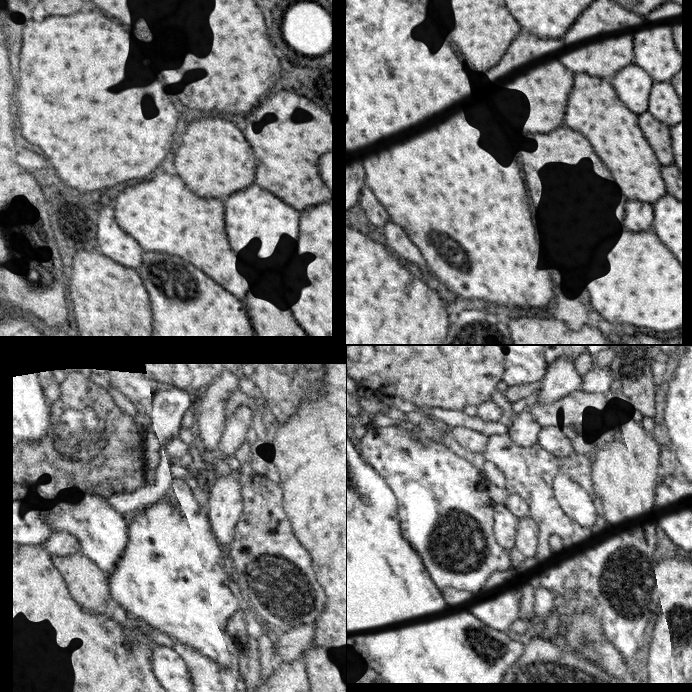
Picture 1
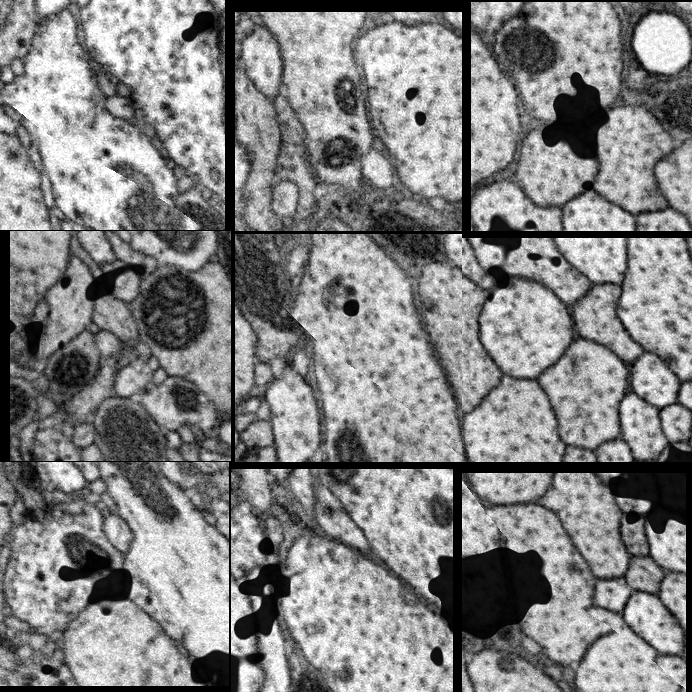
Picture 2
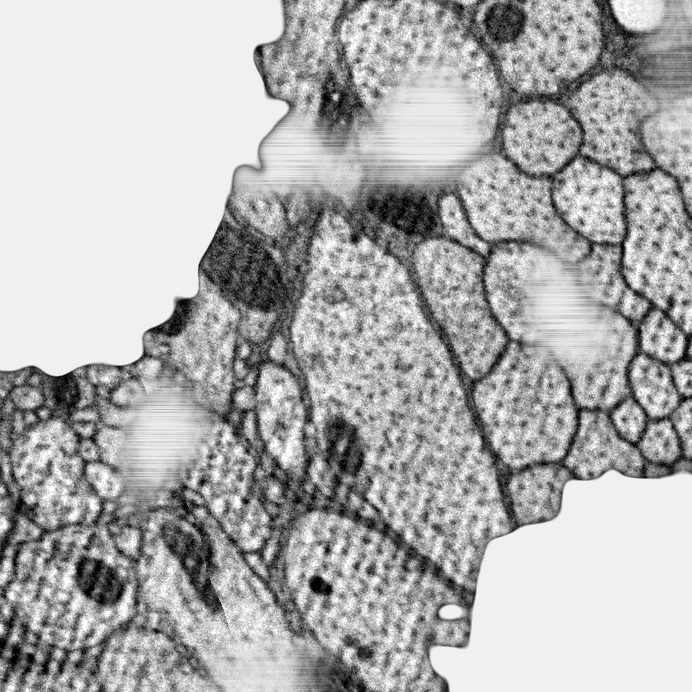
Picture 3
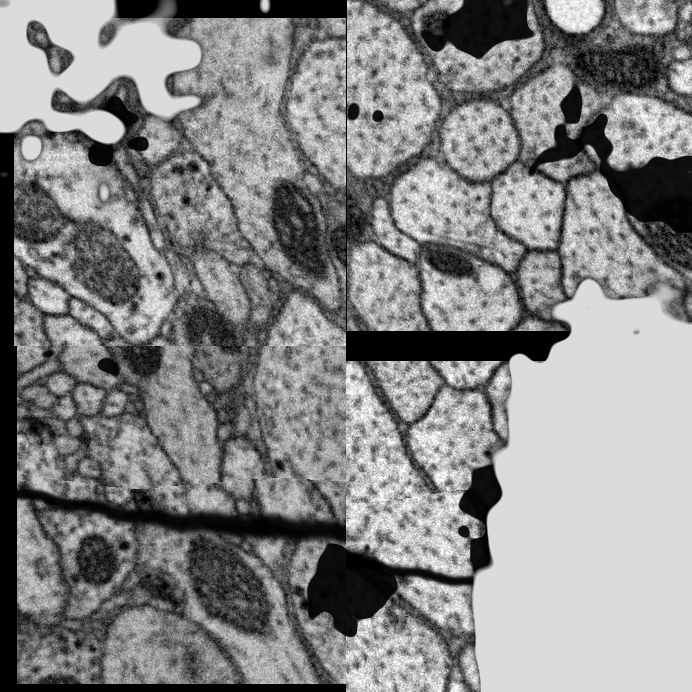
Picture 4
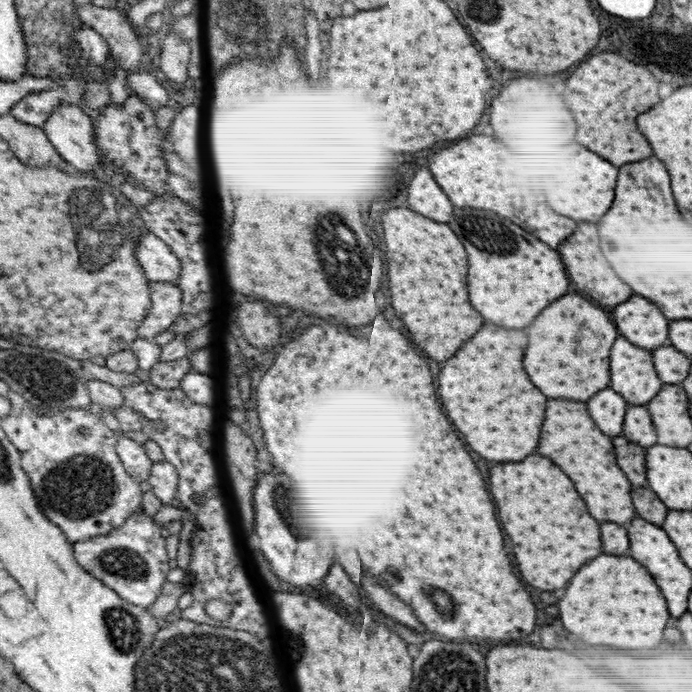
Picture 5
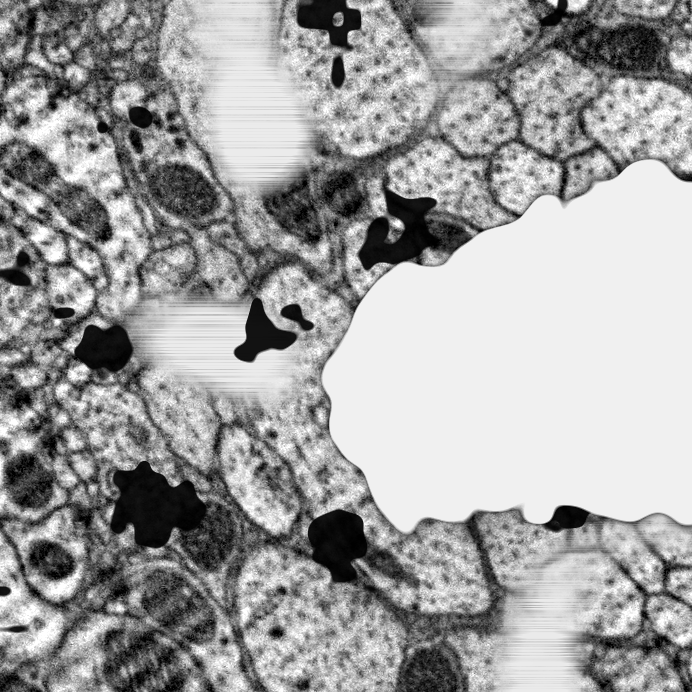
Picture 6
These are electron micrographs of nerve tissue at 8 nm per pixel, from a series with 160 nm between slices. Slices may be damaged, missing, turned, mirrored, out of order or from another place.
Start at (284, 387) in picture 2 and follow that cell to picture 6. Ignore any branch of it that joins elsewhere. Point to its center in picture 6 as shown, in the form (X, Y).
(258, 482)

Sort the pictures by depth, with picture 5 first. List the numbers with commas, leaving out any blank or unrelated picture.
5, 1, 6, 4, 3, 2

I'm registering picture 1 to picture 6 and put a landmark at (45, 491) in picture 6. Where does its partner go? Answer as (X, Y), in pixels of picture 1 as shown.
(479, 552)

